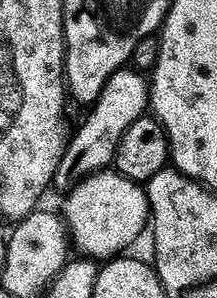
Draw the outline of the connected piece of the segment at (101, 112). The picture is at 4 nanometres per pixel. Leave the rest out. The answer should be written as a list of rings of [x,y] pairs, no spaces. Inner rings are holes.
[[[124,68],[114,70],[105,80],[101,92],[95,102],[90,103],[87,119],[79,126],[79,131],[70,135],[61,160],[55,169],[54,185],[70,188],[79,181],[81,175],[86,176],[94,171],[110,167],[113,162],[115,145],[121,140],[125,128],[133,124],[133,120],[144,117],[148,113],[151,101],[149,82],[138,69]]]

